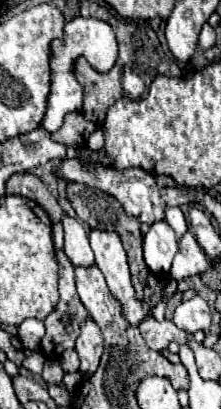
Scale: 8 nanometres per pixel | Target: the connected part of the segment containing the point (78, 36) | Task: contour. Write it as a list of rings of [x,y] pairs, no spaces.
[[[77,16],[71,22],[65,24],[63,28],[65,36],[63,38],[55,38],[51,42],[51,94],[49,94],[49,106],[47,106],[47,114],[43,118],[43,128],[47,128],[49,132],[55,132],[61,128],[63,124],[63,116],[67,112],[80,111],[83,105],[83,88],[77,82],[73,74],[73,62],[77,56],[87,58],[87,62],[99,70],[99,72],[109,72],[117,60],[117,40],[115,40],[115,32],[113,28],[97,18],[83,18]]]

